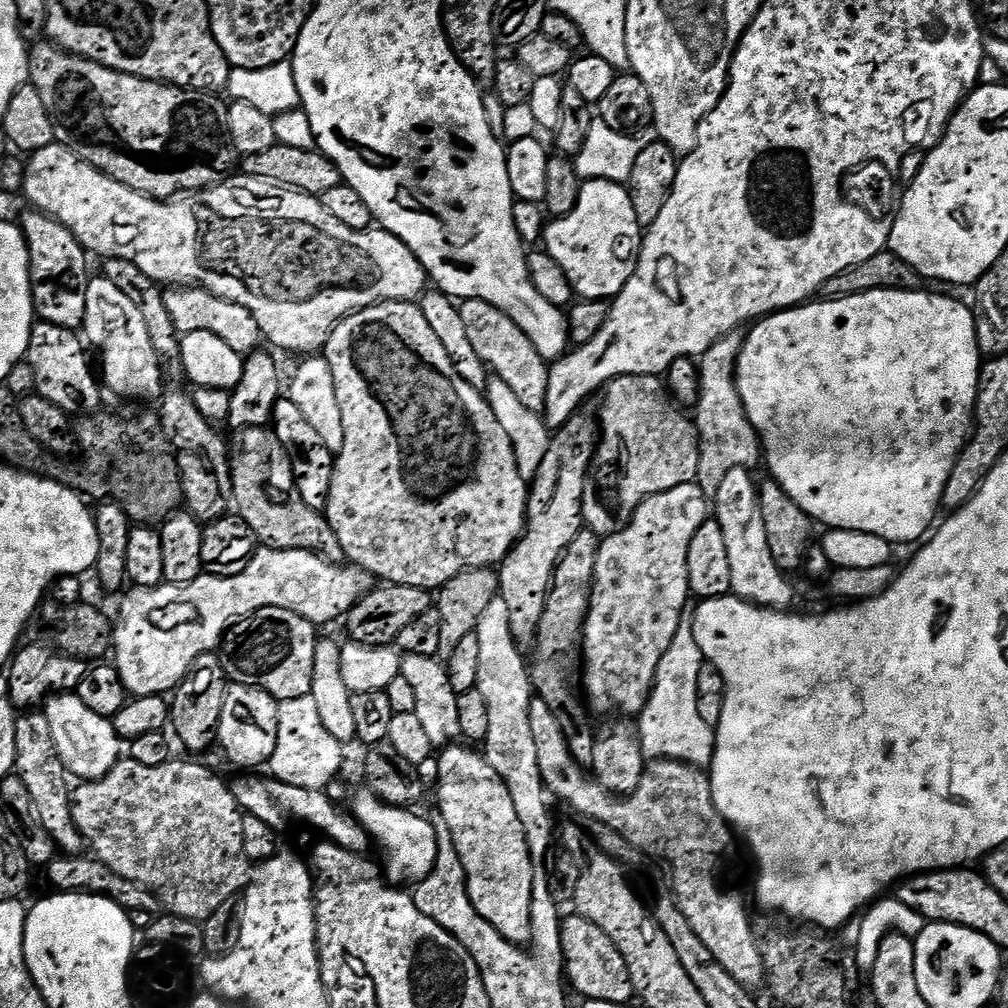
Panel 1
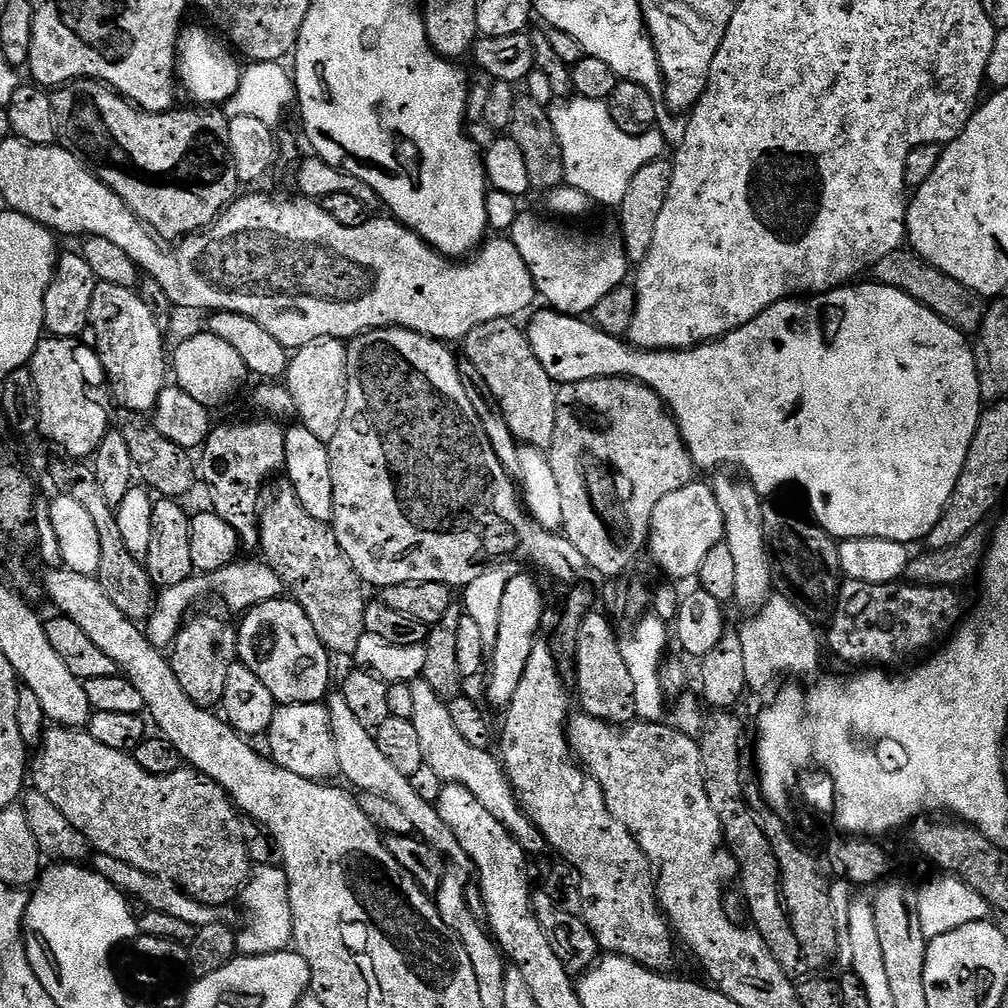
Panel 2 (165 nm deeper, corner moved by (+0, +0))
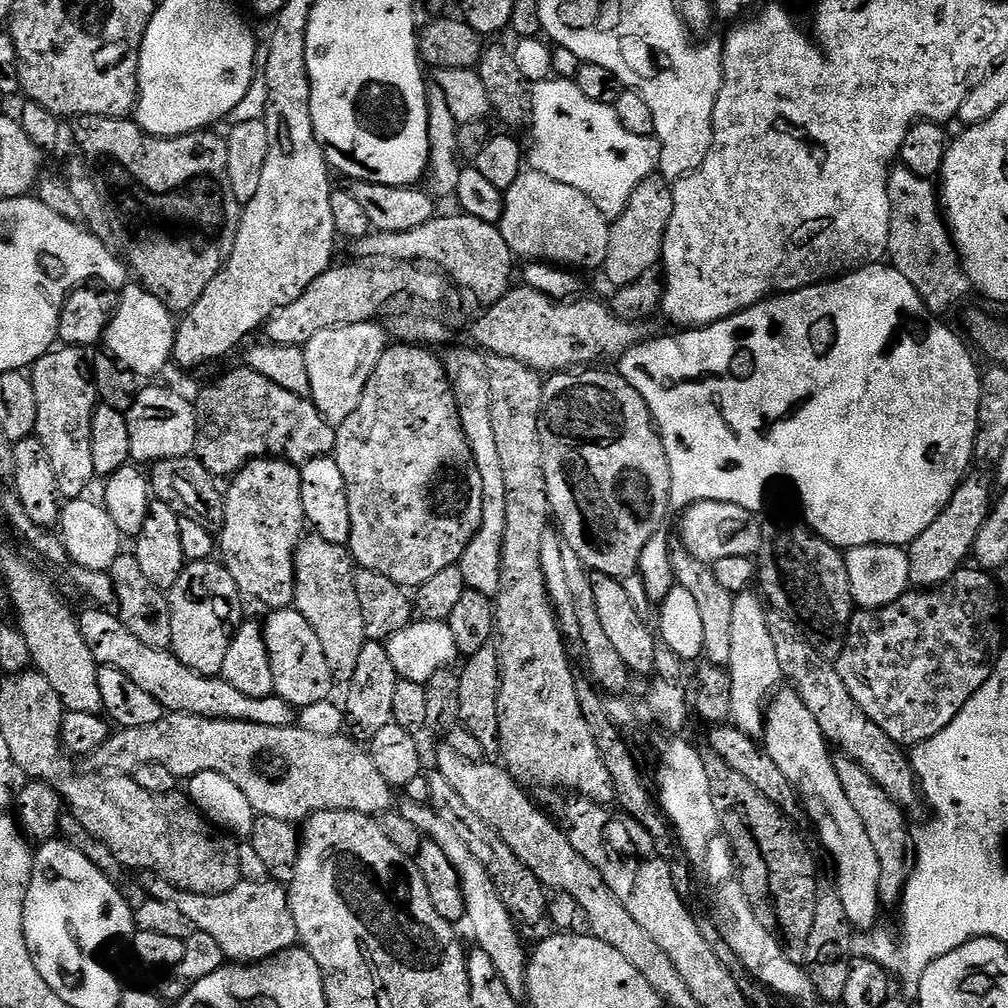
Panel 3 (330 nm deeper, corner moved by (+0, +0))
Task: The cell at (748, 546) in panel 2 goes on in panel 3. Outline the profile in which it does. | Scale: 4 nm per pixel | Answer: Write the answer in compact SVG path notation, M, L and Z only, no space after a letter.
M749 590L735 593L734 614L731 617L731 653L726 667L731 683L730 710L732 715L730 720L735 727L741 728L747 736L757 738L763 737L766 705L773 693L777 691L778 685L776 683L782 680L782 673L778 666L778 653L774 650L774 637L770 634L768 613L769 609L759 591Z

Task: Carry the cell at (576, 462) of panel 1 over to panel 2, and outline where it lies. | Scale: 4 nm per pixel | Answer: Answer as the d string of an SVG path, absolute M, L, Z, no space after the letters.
M514 574L510 582L506 582L506 590L502 594L502 611L498 617L498 638L490 648L490 667L488 676L487 703L499 710L507 709L508 704L518 691L518 682L522 682L522 673L526 670L526 661L530 658L530 650L538 643L541 635L542 616L546 609L544 592L540 584L532 576Z

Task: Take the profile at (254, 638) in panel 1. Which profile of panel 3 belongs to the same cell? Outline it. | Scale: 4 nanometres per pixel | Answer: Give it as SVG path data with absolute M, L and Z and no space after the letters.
M295 607L278 608L267 615L268 621L263 621L262 627L270 670L274 674L275 695L290 702L297 710L329 699L333 695L334 681L330 666L326 666L326 654L322 654L322 642L318 642L318 634L314 634L310 622L306 622Z

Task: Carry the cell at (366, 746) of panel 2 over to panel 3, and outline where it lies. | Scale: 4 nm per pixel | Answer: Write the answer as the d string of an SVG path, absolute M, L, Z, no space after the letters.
M407 799L402 804L398 808L400 816L406 818L406 822L414 822L414 826L427 839L438 842L438 846L442 846L446 858L450 858L450 866L454 866L464 891L464 915L466 925L468 924L473 938L476 939L475 947L486 950L486 955L494 962L494 970L498 970L498 978L502 978L502 982L506 982L506 990L510 990L510 994L514 997L523 997L526 992L526 974L528 973L530 952L527 947L524 949L524 940L520 937L521 929L506 910L506 905L502 902L502 894L498 894L498 886L494 886L486 866L482 866L482 862L478 862L478 858L474 858L474 854L470 854L470 846L466 846L466 842L462 842L458 833L439 818L432 807L415 804Z

